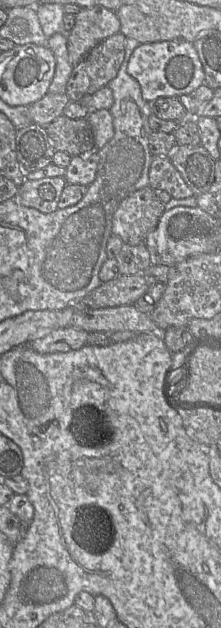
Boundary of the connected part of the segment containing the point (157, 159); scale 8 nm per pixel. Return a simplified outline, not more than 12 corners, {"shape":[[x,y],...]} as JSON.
{"shape":[[153,156],[149,187],[173,199],[194,196],[167,156]]}

